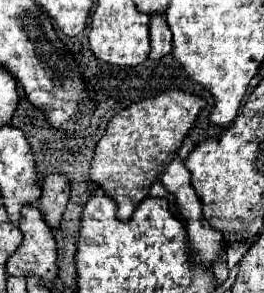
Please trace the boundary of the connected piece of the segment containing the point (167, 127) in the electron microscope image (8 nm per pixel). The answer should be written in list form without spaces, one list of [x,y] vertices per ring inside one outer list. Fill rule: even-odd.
[[[165,91],[129,105],[111,119],[107,133],[97,143],[91,161],[91,179],[117,201],[121,221],[129,221],[135,207],[149,195],[149,187],[163,173],[167,159],[177,155],[203,107],[205,101],[201,97],[185,91]]]

